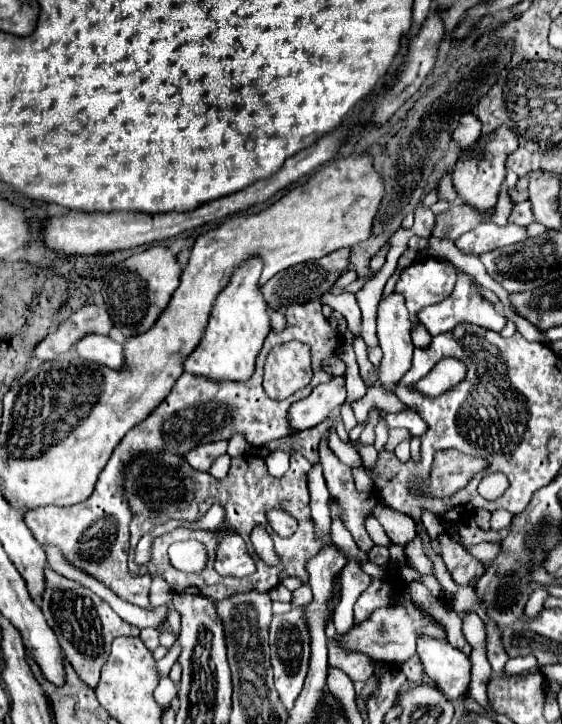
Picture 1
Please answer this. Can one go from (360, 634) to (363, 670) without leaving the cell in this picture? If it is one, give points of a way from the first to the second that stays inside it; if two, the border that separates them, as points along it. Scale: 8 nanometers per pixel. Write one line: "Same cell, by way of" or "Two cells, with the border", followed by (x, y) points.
Two cells, with the border (336, 638), (338, 645), (346, 652), (359, 652), (367, 654), (373, 660), (373, 662), (377, 664)

